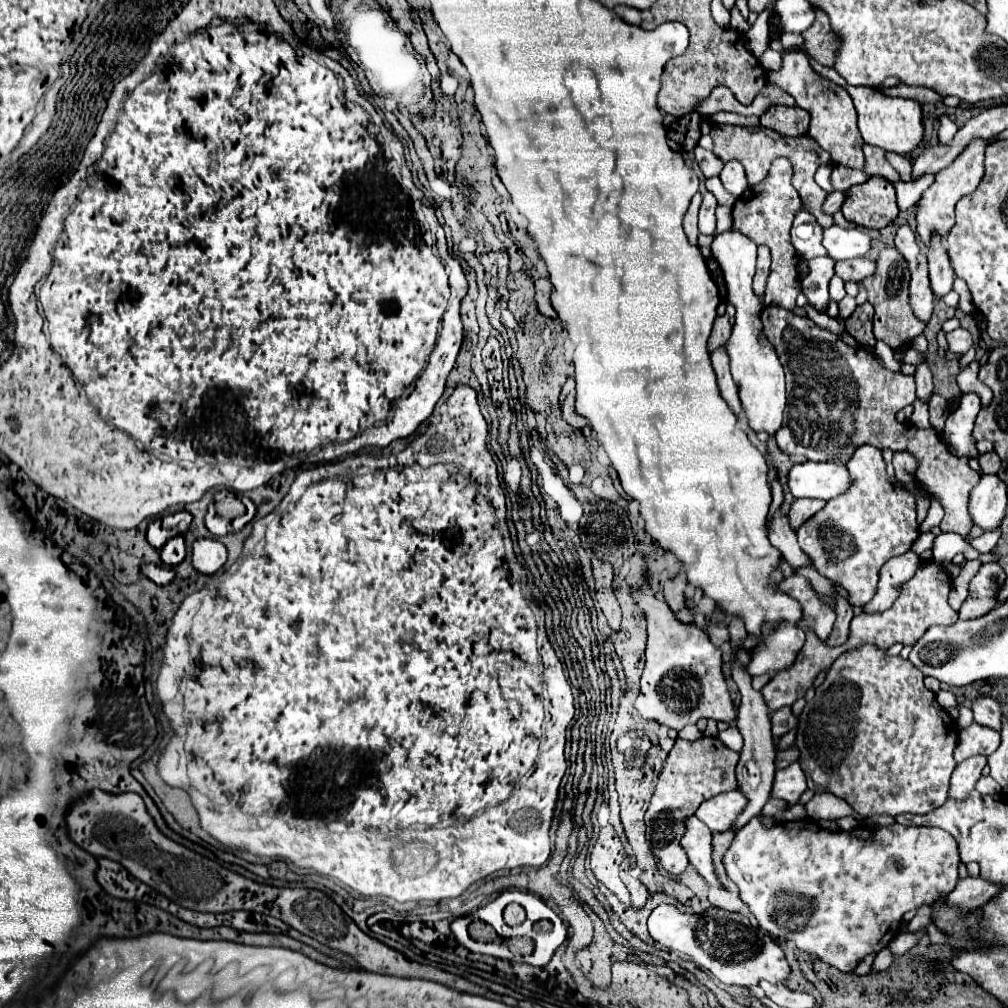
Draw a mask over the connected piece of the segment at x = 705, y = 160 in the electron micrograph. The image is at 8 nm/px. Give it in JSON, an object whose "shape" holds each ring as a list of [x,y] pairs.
{"shape":[[[696,146],[694,148],[694,156],[696,156],[696,162],[698,162],[698,166],[700,166],[700,170],[702,170],[702,174],[706,178],[712,178],[712,176],[718,176],[720,174],[724,162],[718,160],[712,152],[704,150],[702,146]]]}

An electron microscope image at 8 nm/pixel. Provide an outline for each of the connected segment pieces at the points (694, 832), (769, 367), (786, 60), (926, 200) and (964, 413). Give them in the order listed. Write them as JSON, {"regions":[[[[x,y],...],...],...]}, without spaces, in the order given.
{"regions":[[[[694,814],[688,816],[684,820],[684,824],[686,824],[686,832],[684,832],[680,844],[686,850],[690,864],[708,882],[720,886],[716,872],[714,872],[714,866],[712,866],[712,834],[710,834],[708,826],[698,822],[698,818]]],[[[726,230],[720,234],[714,234],[714,240],[710,244],[712,258],[718,262],[724,284],[726,284],[726,300],[736,308],[736,322],[732,328],[732,336],[728,340],[728,356],[732,366],[734,382],[740,390],[742,410],[748,418],[748,426],[754,432],[768,432],[774,436],[778,428],[782,426],[782,412],[786,406],[786,388],[784,388],[784,368],[778,362],[778,356],[770,342],[766,342],[762,334],[760,324],[760,310],[758,296],[752,292],[752,276],[756,266],[756,244],[740,234],[738,230]]],[[[794,46],[794,48],[784,50],[780,70],[770,72],[768,80],[772,84],[776,84],[778,88],[782,88],[784,92],[792,94],[796,104],[810,112],[808,134],[826,152],[830,152],[830,156],[834,158],[836,164],[842,164],[842,166],[848,166],[848,168],[862,168],[862,162],[864,162],[862,144],[864,142],[862,142],[860,130],[856,126],[856,110],[854,110],[854,104],[852,104],[852,98],[842,86],[832,84],[826,78],[822,78],[822,82],[820,82],[820,76],[810,66],[810,58],[804,52],[804,48]]],[[[978,140],[978,142],[972,142],[970,146],[966,146],[966,150],[948,168],[944,168],[936,174],[934,184],[922,194],[922,198],[916,202],[916,206],[912,206],[912,214],[916,216],[916,230],[918,230],[918,236],[924,246],[930,246],[934,234],[938,234],[940,238],[946,238],[950,228],[956,224],[954,206],[962,196],[970,194],[982,180],[982,158],[984,158],[984,148],[988,144],[990,142],[986,142],[986,140]]],[[[962,394],[958,408],[948,416],[946,426],[942,430],[942,436],[950,448],[952,454],[958,456],[978,456],[976,442],[972,438],[972,426],[976,420],[976,414],[980,410],[980,398],[978,394]]]]}

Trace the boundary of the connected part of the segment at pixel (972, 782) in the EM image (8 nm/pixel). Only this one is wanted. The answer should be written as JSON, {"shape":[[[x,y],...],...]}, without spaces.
{"shape":[[[972,756],[956,766],[950,778],[950,790],[948,798],[952,800],[966,800],[970,792],[976,788],[976,782],[982,776],[982,768],[986,766],[986,758],[982,756]]]}

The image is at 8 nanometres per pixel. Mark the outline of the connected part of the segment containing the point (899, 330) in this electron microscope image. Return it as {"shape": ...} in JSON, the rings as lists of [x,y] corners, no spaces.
{"shape":[[[884,246],[876,260],[876,270],[872,276],[864,280],[864,286],[868,290],[868,302],[874,306],[874,336],[884,340],[888,346],[908,346],[908,340],[922,334],[924,326],[912,316],[910,304],[908,304],[908,282],[910,282],[910,270],[904,256],[892,248]]]}

